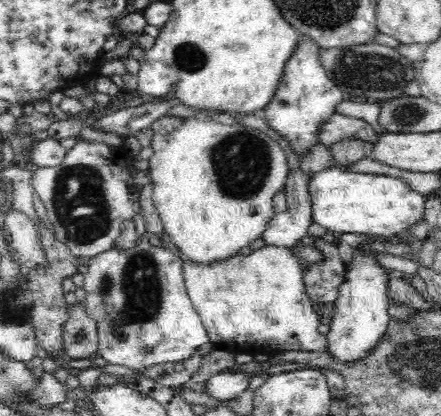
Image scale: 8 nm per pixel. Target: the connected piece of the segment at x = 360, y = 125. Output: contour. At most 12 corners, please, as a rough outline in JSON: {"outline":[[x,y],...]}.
{"outline":[[336,113],[321,124],[319,142],[327,147],[358,138],[369,147],[379,133],[361,118]]}

